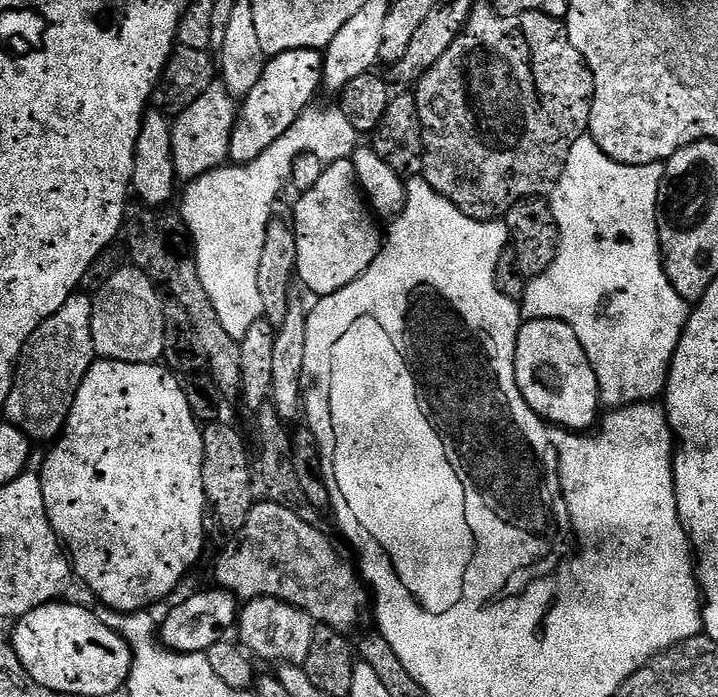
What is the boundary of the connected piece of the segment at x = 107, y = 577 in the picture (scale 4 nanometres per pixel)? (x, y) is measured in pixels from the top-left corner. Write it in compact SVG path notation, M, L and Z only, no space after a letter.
M97 359L90 366L90 370L86 374L86 378L82 378L82 386L78 386L76 397L74 398L74 406L70 410L67 420L64 421L63 429L58 439L51 445L52 448L48 452L48 457L44 460L44 469L39 469L38 475L40 485L42 486L42 498L46 502L46 514L50 518L50 526L56 531L56 536L61 544L64 545L67 555L70 557L70 568L76 576L97 596L99 603L106 607L114 608L116 611L124 612L143 612L151 609L151 604L156 604L159 600L164 600L180 583L184 580L184 575L195 566L200 560L200 555L204 552L204 536L206 537L206 529L204 526L204 517L206 515L206 505L204 503L204 487L202 486L202 462L204 461L204 434L201 425L192 417L190 410L190 402L186 402L186 394L184 393L184 385L181 377L173 372L171 368L163 363L155 364L131 364L130 362L118 362L117 360Z

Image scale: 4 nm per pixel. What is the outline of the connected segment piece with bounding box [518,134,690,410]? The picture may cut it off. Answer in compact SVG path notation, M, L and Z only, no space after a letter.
M585 134L582 138L578 138L578 142L574 142L566 166L562 170L560 181L550 193L550 203L560 231L558 254L554 258L550 270L546 270L541 276L531 277L525 283L528 285L524 288L524 297L519 297L518 300L520 315L524 320L561 320L566 322L566 326L570 326L570 330L574 330L574 334L578 334L578 342L582 342L582 350L586 350L586 358L590 358L590 366L594 366L594 374L598 378L601 405L608 410L627 408L630 404L652 402L663 397L668 386L668 368L672 365L676 347L684 333L684 327L688 325L689 301L683 300L678 294L678 290L674 290L674 286L668 281L668 276L664 273L664 258L660 254L660 239L656 225L656 203L658 202L660 179L663 177L663 163L630 166L622 162L614 162L614 158L607 156L592 141L591 135Z

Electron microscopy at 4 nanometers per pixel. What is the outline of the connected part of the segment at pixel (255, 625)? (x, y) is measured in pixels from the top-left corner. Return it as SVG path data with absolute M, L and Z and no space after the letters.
M259 596L256 600L247 601L238 612L239 643L253 657L261 656L264 660L276 660L280 664L303 665L310 654L313 627L314 621L304 609L272 596Z

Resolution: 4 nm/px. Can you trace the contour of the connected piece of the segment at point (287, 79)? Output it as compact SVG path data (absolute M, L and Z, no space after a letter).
M315 48L290 50L271 57L264 65L258 86L254 86L254 90L250 90L250 94L243 97L242 103L239 105L236 128L232 132L232 145L228 151L231 163L247 164L248 161L258 158L258 154L262 154L262 150L266 150L266 146L270 146L276 141L279 133L289 128L300 115L308 111L310 105L315 101L312 99L315 98L316 91L321 91L323 83L324 57Z

